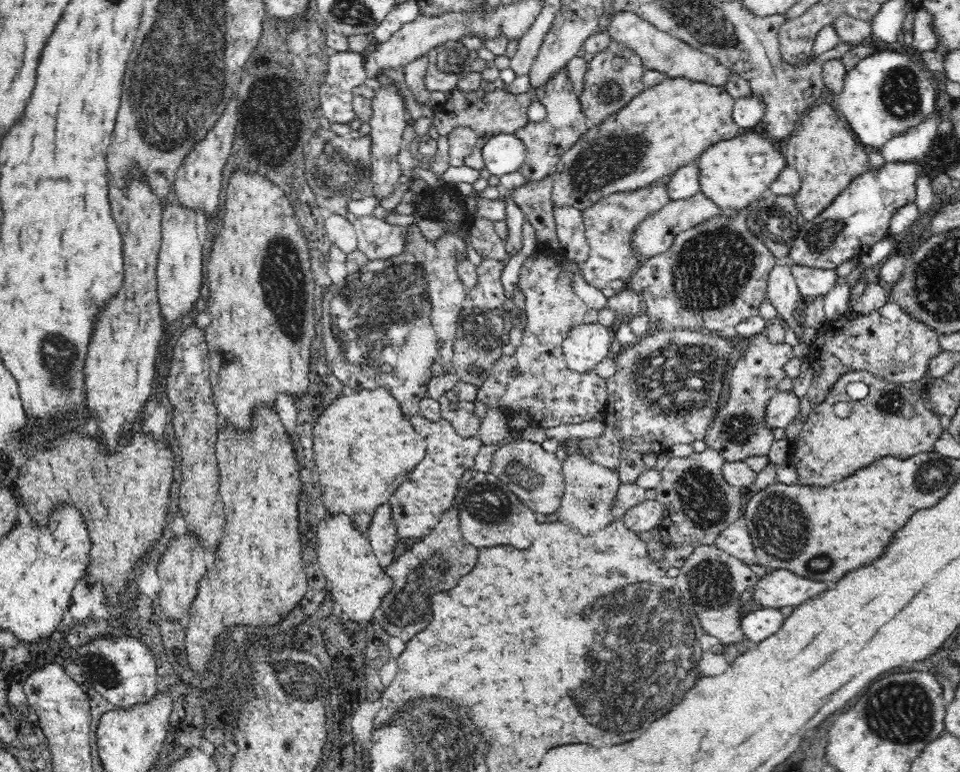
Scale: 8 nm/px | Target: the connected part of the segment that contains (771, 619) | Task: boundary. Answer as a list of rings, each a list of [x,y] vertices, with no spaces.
[[[761,608],[744,613],[740,626],[749,642],[762,642],[765,638],[775,635],[782,626],[784,614],[777,608]]]

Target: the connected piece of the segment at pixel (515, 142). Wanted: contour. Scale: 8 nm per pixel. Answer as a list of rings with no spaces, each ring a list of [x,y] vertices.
[[[501,132],[490,137],[481,154],[485,168],[497,177],[516,172],[524,164],[526,145],[515,133]]]

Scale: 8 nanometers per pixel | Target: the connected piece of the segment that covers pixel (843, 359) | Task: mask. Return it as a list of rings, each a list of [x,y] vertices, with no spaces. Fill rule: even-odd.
[[[889,301],[869,313],[852,312],[828,320],[816,332],[807,361],[813,372],[811,386],[805,395],[811,404],[824,400],[830,387],[849,370],[868,370],[895,383],[927,381],[928,362],[941,353],[939,332],[908,311],[902,303]]]

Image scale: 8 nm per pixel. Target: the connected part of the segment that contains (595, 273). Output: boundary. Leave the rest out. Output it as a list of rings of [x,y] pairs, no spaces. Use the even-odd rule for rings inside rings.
[[[649,185],[635,191],[615,192],[611,195],[600,197],[594,206],[588,206],[583,212],[583,222],[587,242],[590,245],[589,256],[583,261],[574,262],[582,279],[586,284],[602,290],[610,286],[614,280],[629,281],[632,274],[641,263],[638,250],[634,243],[637,227],[649,215],[661,210],[669,202],[665,194],[665,185]]]

